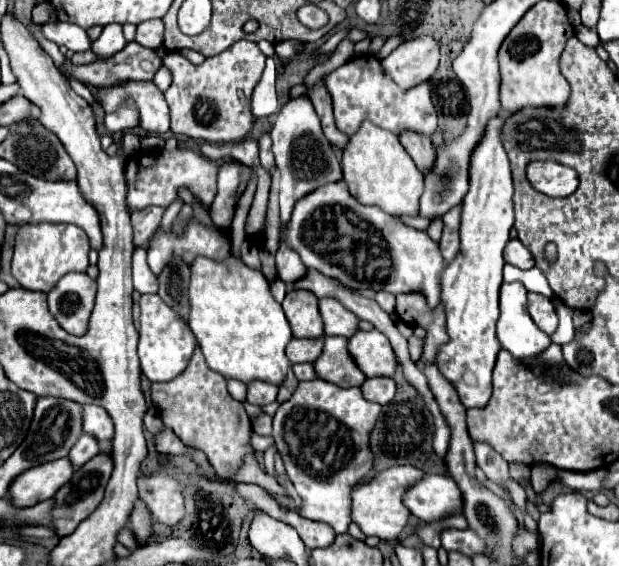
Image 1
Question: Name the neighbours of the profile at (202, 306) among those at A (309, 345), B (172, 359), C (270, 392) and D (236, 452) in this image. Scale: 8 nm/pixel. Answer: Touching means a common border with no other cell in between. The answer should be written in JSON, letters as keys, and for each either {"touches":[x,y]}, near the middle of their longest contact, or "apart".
{"A":{"touches":[285,351]},"B":{"touches":[192,334]},"C":{"touches":[263,382]},"D":{"touches":[208,365]}}

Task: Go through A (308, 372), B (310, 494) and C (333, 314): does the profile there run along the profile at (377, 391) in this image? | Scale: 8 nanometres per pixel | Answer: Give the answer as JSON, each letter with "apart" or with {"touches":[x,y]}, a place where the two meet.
{"A":"apart","B":{"touches":[368,399]},"C":"apart"}

